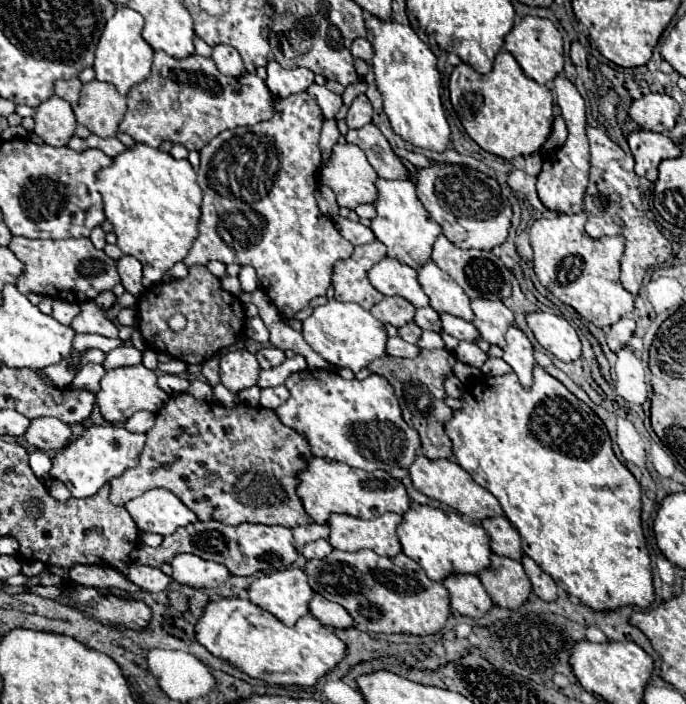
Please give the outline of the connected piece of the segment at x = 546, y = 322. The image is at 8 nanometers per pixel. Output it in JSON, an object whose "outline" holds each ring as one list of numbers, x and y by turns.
{"outline":[[537,311,527,315,527,325,539,341,539,345,543,345,559,361,571,363,581,357,579,335,563,317]]}

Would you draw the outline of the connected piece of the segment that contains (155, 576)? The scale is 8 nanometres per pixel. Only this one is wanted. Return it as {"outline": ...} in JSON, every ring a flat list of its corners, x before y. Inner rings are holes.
{"outline":[[131,563,127,567,127,575,123,575,123,577,129,579,131,583,135,583,137,587,141,587,143,591,155,591,155,593,163,591,171,583,171,577,163,575,159,569,137,565,137,563]]}

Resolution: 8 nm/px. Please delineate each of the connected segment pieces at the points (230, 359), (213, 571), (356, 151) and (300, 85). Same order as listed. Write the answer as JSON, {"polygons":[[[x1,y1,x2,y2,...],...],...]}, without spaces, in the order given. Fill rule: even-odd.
{"polygons":[[[233,349,221,357,219,377,221,377,221,383,231,393,239,393,243,389,257,385,259,371,261,371,261,367,259,367,255,355,249,353,247,349]],[[189,553,177,555,173,559,171,567,173,567,171,577,177,583,189,585,189,587,195,587,195,589,219,587,231,575,223,565,219,565,215,561,205,561,197,555,189,555]],[[335,143,329,159,321,165,321,183,333,189,333,193,337,195,337,203,341,207,353,209,359,203,375,203,377,199,375,179,377,179,377,173,369,165,365,153,357,145,351,145,351,143]],[[269,61,265,83,273,97,287,97,293,93,307,91,307,87,313,83,313,71,307,67,283,69,277,61]]]}

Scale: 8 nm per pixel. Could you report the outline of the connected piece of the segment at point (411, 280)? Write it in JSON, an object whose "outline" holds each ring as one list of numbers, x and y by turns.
{"outline":[[391,257,381,259,367,271,367,277,371,285,383,295,399,295,415,307,429,305,429,297,423,293,421,285,417,283,415,269,411,269,405,263,399,263,397,259]]}

